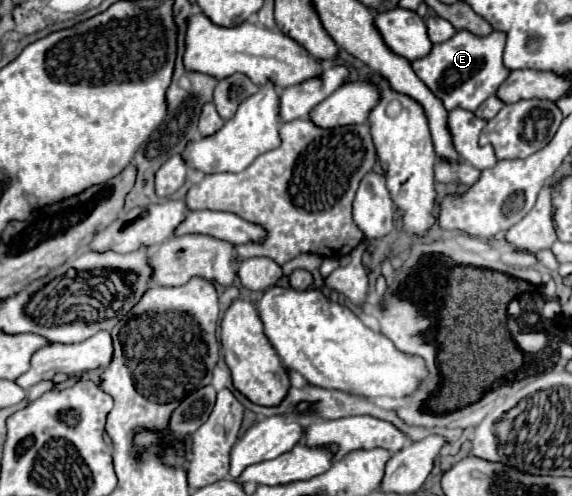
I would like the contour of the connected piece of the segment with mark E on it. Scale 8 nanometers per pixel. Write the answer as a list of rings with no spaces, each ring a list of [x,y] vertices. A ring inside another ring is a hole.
[[[466,30],[456,32],[450,40],[434,44],[434,52],[426,60],[414,60],[414,72],[426,82],[426,86],[444,102],[446,110],[464,108],[474,112],[498,86],[508,78],[510,70],[502,64],[506,34],[492,30],[488,36],[474,36]]]

